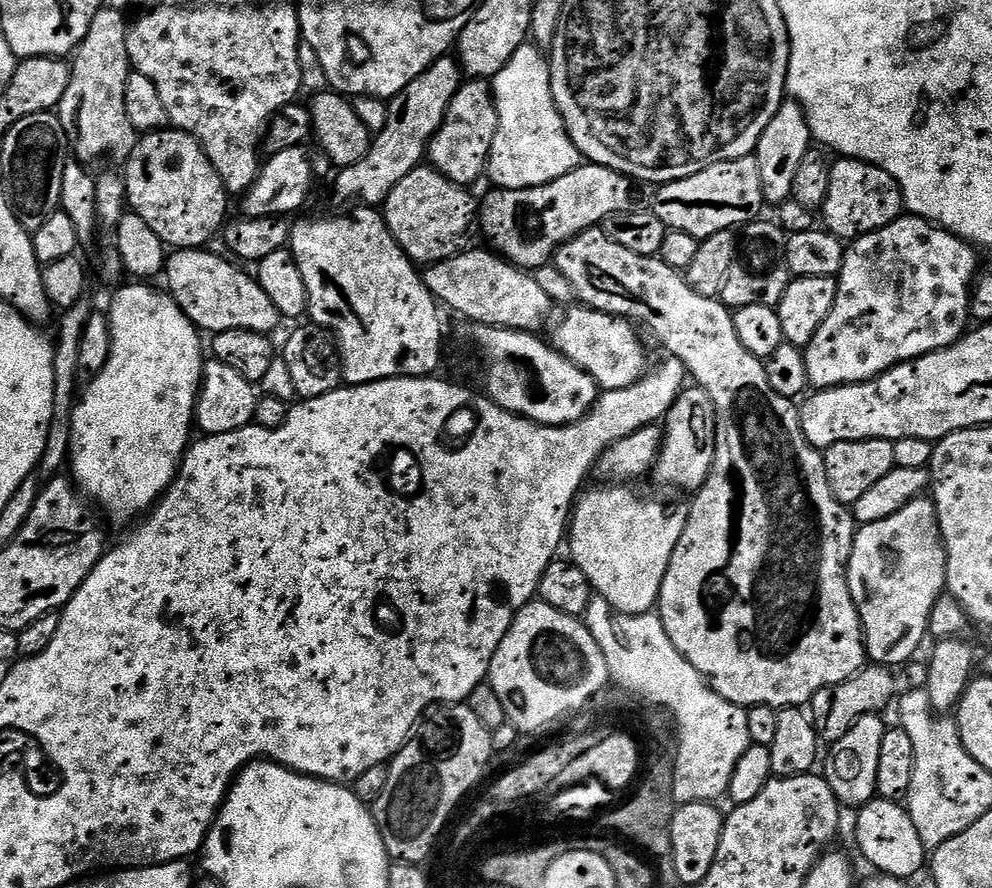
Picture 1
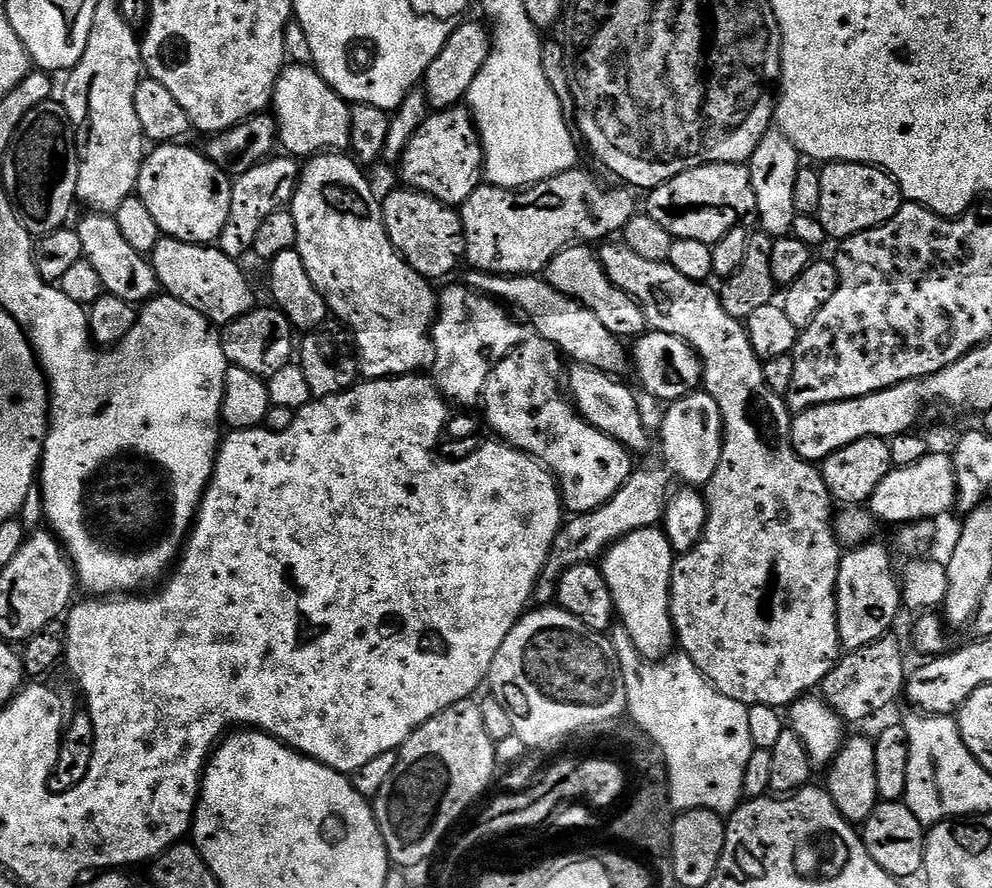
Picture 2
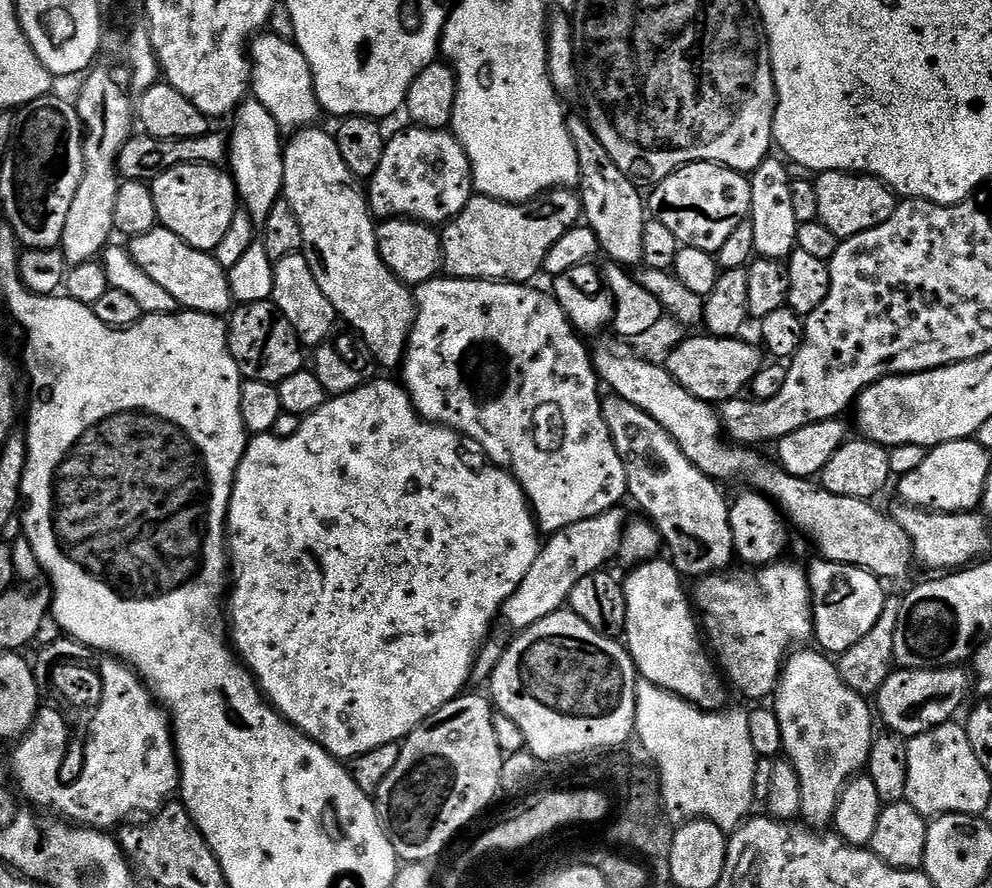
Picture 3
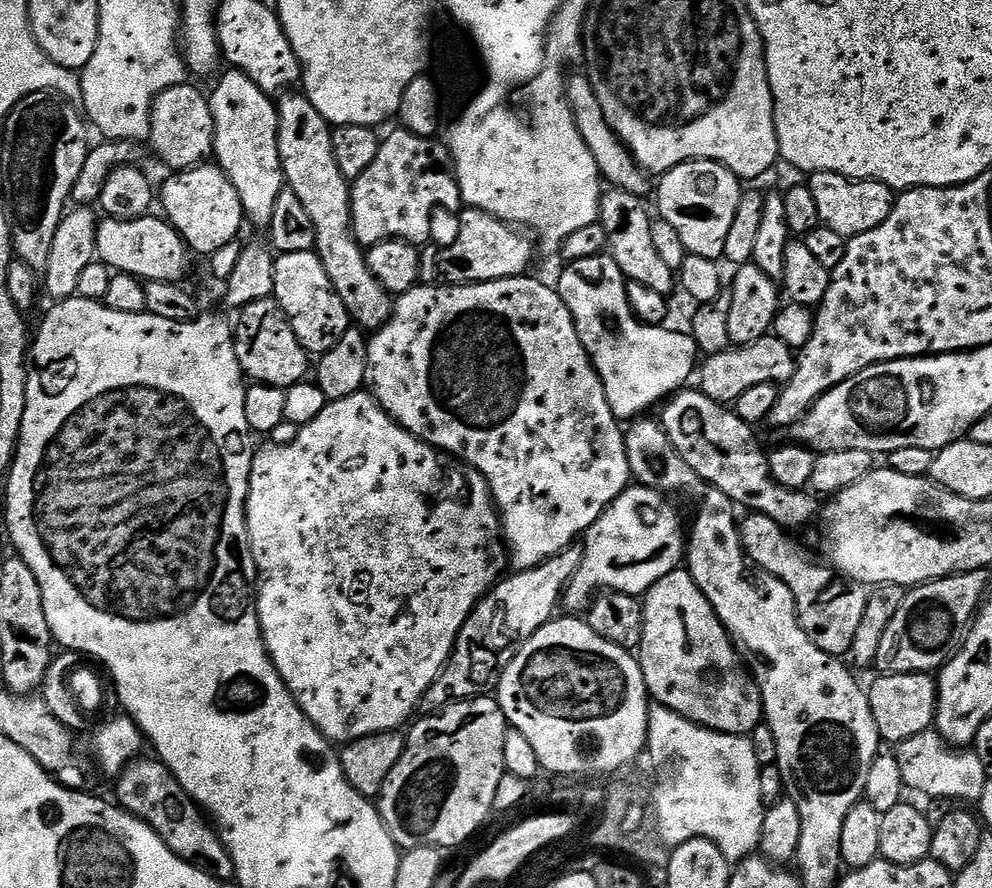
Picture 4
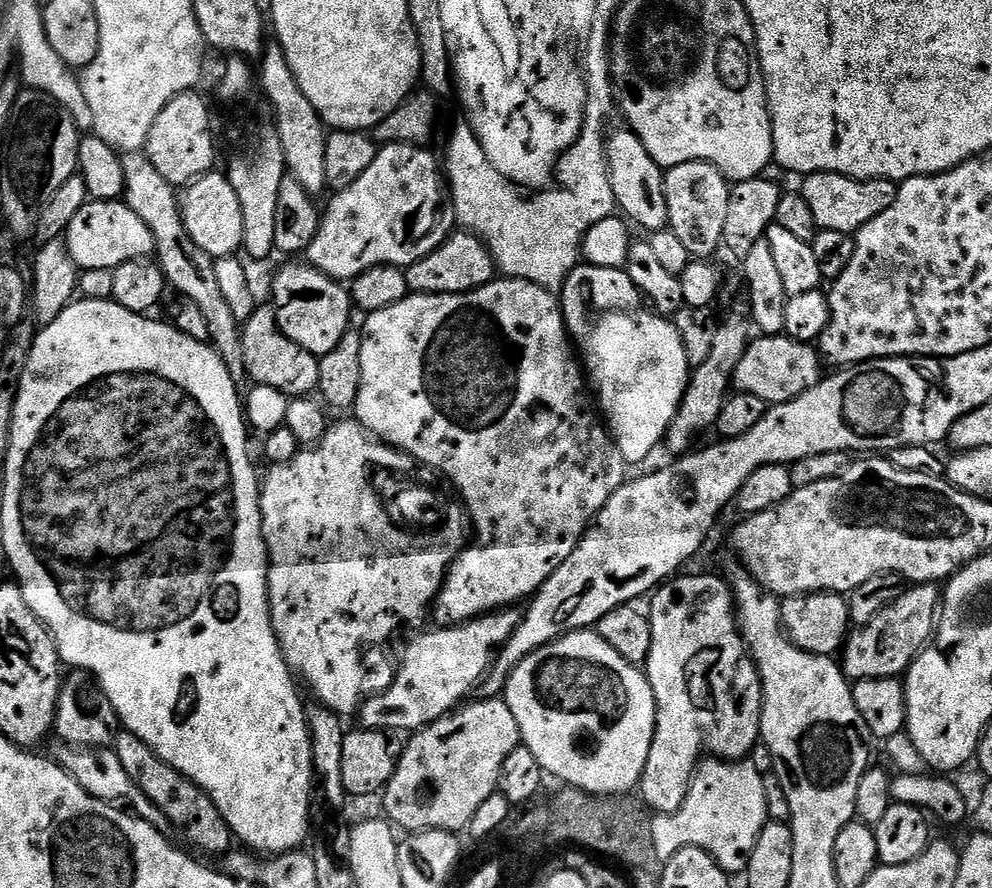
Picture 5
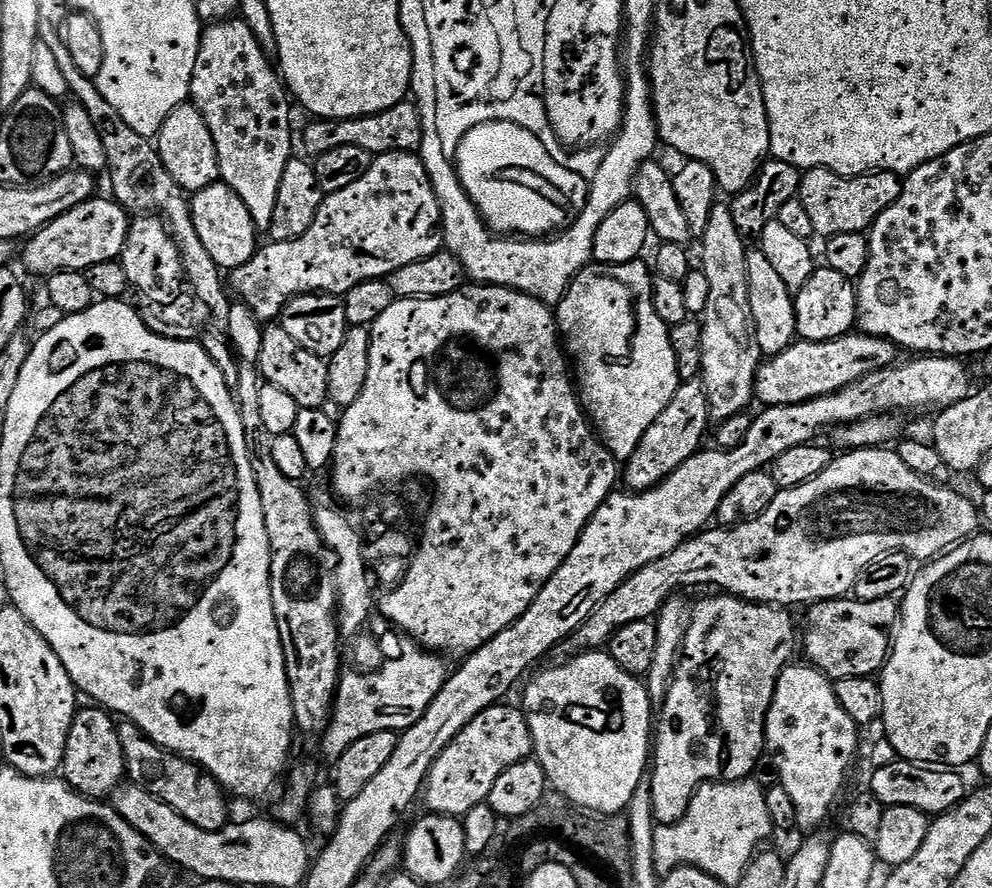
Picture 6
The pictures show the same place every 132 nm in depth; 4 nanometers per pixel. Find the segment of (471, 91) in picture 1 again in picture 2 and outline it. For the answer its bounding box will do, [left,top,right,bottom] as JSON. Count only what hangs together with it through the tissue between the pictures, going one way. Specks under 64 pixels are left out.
[398,107,485,204]

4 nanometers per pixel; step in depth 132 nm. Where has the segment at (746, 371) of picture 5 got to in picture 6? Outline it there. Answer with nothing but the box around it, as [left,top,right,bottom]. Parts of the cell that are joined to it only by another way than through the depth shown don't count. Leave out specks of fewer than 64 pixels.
[754,334,898,408]

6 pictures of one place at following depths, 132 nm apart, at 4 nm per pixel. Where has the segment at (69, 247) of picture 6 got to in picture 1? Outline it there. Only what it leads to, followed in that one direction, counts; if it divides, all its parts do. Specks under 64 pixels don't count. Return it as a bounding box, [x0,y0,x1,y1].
[166,248,282,334]

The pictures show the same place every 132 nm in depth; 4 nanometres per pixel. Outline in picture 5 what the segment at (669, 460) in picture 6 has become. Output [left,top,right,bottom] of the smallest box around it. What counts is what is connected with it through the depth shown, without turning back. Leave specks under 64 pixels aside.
[666,319,750,454]

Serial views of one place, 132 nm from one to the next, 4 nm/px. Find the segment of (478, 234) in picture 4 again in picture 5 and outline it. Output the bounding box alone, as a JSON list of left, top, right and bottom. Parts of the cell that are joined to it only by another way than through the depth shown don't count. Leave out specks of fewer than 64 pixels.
[406,230,498,296]

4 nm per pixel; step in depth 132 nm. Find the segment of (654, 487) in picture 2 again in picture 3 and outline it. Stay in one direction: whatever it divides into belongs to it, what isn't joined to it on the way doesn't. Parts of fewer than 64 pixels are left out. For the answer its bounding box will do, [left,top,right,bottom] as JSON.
[472,506,626,681]

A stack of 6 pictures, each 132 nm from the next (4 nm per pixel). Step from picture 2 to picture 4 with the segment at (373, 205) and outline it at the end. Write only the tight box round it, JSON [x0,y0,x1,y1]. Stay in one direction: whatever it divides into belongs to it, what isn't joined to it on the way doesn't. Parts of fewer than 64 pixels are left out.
[277,90,394,330]

